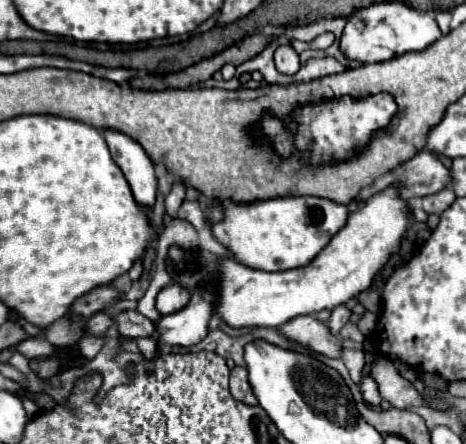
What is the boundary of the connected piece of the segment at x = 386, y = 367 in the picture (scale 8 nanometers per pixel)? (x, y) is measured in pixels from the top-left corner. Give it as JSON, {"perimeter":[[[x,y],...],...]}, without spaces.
{"perimeter":[[[380,358],[372,364],[372,370],[370,370],[374,382],[378,384],[378,390],[380,390],[380,396],[384,400],[390,402],[392,408],[398,408],[398,410],[406,410],[410,406],[418,406],[422,404],[422,394],[408,382],[404,380],[396,366],[392,364],[392,360],[388,358]]]}

